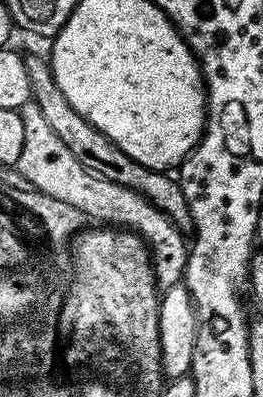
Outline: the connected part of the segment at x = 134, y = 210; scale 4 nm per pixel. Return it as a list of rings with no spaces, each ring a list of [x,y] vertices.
[[[25,103],[20,112],[23,117],[24,140],[16,169],[27,179],[30,188],[41,191],[56,201],[75,206],[85,214],[86,220],[134,231],[149,246],[158,288],[178,286],[183,277],[183,235],[176,225],[169,222],[158,207],[148,203],[135,189],[115,185],[104,177],[83,169],[83,165],[79,165],[77,158],[71,154],[71,149],[67,149],[67,145],[59,141],[59,136],[43,118],[43,113],[39,113],[37,103]]]

